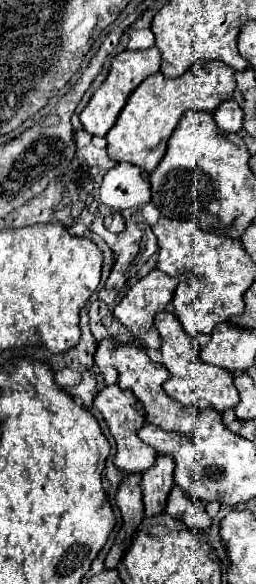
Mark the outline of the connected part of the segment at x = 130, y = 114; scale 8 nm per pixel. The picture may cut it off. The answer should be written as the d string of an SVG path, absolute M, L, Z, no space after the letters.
M199 61L193 63L183 75L169 79L163 73L153 73L129 95L127 107L119 113L119 121L105 135L107 153L117 163L135 163L137 167L151 173L159 159L165 155L167 139L183 113L189 109L203 109L213 113L225 99L231 99L235 91L235 71L223 61Z

